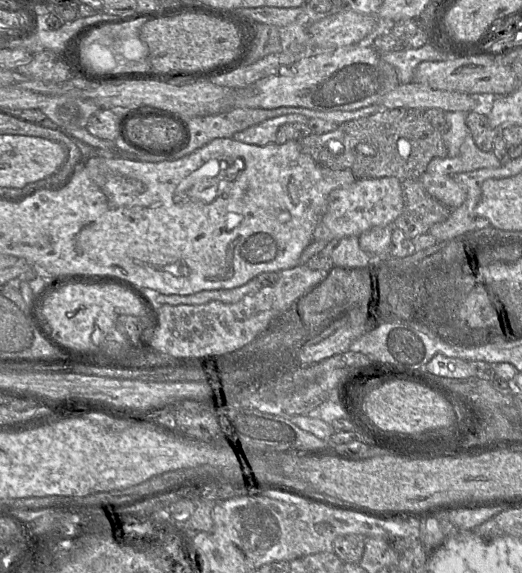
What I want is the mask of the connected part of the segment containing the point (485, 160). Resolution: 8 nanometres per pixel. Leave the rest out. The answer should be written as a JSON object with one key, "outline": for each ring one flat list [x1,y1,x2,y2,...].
{"outline":[[471,134,464,139,459,154,455,157,436,157,427,165,426,171,440,175,453,175,483,168,498,168,501,163,491,151,478,148]]}

